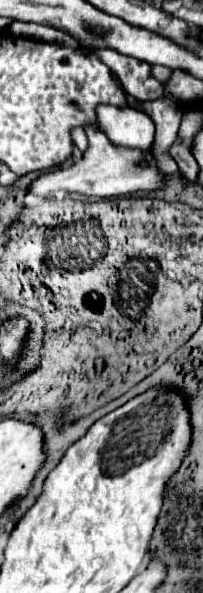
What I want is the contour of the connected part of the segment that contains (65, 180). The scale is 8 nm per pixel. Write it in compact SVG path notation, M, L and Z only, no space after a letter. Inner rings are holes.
M85 126L85 134L89 140L89 148L83 152L83 158L77 160L73 166L63 170L51 170L43 172L39 178L35 178L27 186L27 196L45 196L55 190L67 190L77 192L85 196L117 196L117 194L129 194L135 190L155 190L161 188L161 170L153 158L153 154L143 154L131 148L113 148L109 144L107 136L93 126ZM141 160L149 160L149 166L139 166Z

